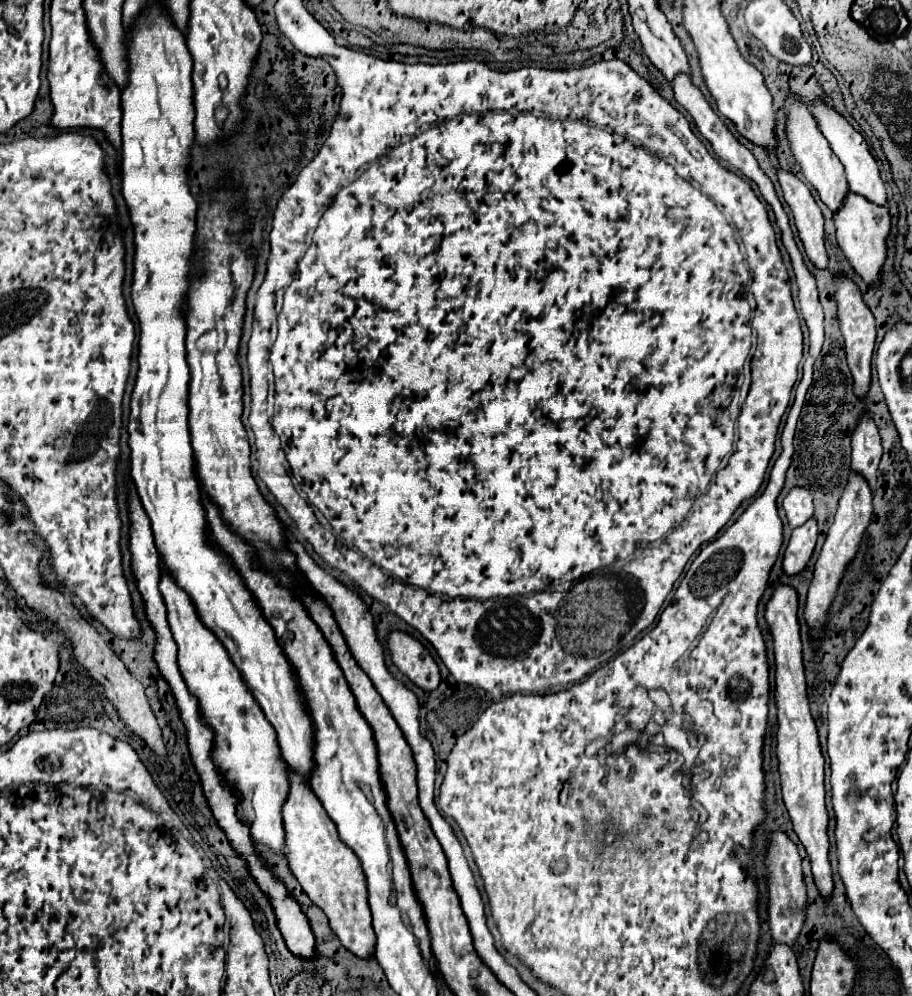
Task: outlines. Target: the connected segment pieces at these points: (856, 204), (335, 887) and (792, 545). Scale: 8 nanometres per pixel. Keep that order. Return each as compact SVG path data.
M853 192L845 194L845 200L841 208L833 214L833 222L837 228L837 242L851 262L853 270L867 282L867 284L877 284L879 270L885 260L885 240L891 230L891 216L887 208L881 208L877 204L869 204L863 196L855 196Z
M293 770L291 792L283 806L283 822L289 868L297 876L301 888L313 900L313 904L317 904L327 914L329 924L341 944L359 958L371 958L375 952L375 932L371 926L367 886L359 858L339 840L333 820L325 814L311 788Z
M811 516L803 526L795 528L789 540L789 546L785 550L785 558L783 558L783 570L785 574L797 574L801 570L805 570L813 548L815 548L815 540L817 540L817 520Z

